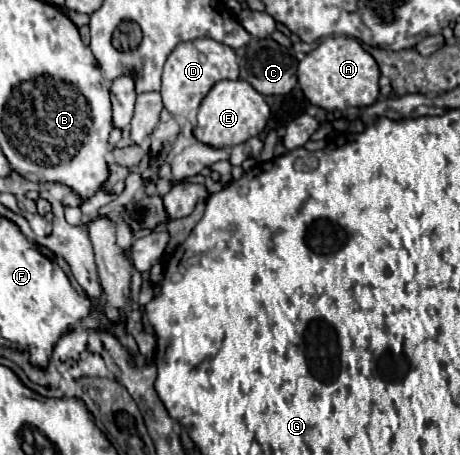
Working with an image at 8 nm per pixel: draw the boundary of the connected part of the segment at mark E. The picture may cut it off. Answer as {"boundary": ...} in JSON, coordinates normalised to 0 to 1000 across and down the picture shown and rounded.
{"boundary":[[[480,176],[463,189],[463,202],[454,202],[454,211],[446,211],[446,220],[437,224],[424,303],[467,325],[511,321],[550,299],[563,299],[580,264],[585,264],[585,233],[537,176]]]}

